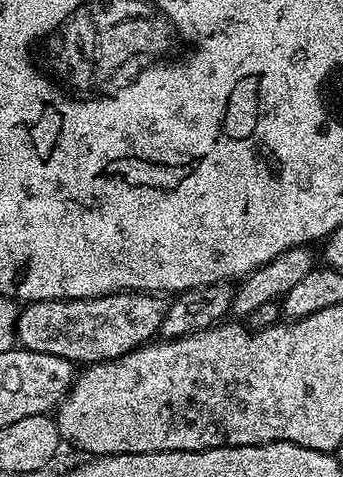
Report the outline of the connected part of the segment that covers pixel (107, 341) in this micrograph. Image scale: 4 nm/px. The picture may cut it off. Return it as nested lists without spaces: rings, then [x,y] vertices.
[[[156,292],[29,302],[16,315],[16,342],[25,350],[62,356],[73,364],[109,362],[155,339],[169,303]]]

